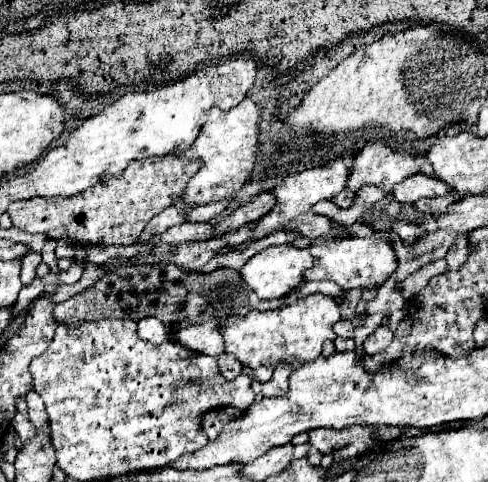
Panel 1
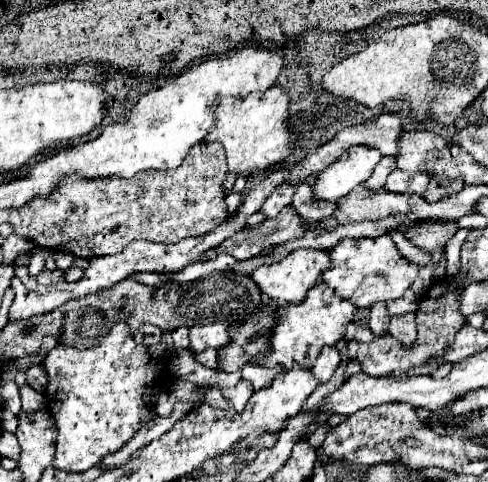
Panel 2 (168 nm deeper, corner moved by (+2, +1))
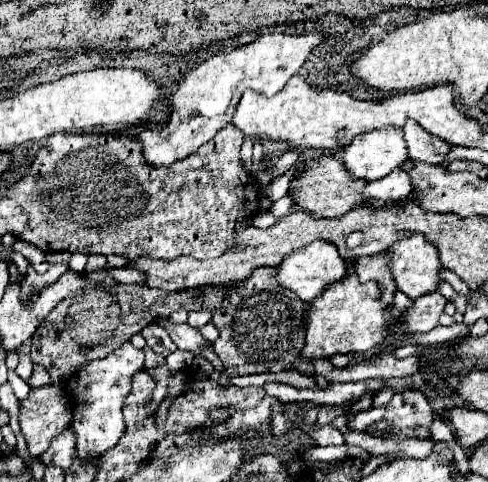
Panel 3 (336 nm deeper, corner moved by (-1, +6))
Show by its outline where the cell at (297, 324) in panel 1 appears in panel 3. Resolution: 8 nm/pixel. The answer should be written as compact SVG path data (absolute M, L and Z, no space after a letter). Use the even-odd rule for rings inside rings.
M348 274L342 282L332 284L320 298L316 298L310 306L308 306L308 314L306 314L306 344L302 348L302 356L304 358L330 358L338 352L342 354L364 354L368 350L372 350L376 344L380 344L390 332L392 326L398 320L392 316L392 306L384 306L380 302L380 286L376 286L376 282L366 282L360 284L356 274Z

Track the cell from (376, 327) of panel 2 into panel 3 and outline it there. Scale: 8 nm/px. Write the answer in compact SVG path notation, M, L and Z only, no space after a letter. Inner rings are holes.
M384 252L366 258L356 258L354 272L358 274L360 282L376 280L382 286L382 302L392 304L396 282L392 282L392 270L388 270L388 258L384 258Z

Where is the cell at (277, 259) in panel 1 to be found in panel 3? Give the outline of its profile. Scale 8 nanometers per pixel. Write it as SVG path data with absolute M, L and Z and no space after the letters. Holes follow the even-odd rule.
M312 242L312 246L306 246L302 250L292 252L280 266L276 280L282 286L288 286L288 290L296 292L304 302L314 302L320 292L324 292L332 282L344 280L348 274L348 264L346 260L338 254L338 248L332 246L330 242Z

